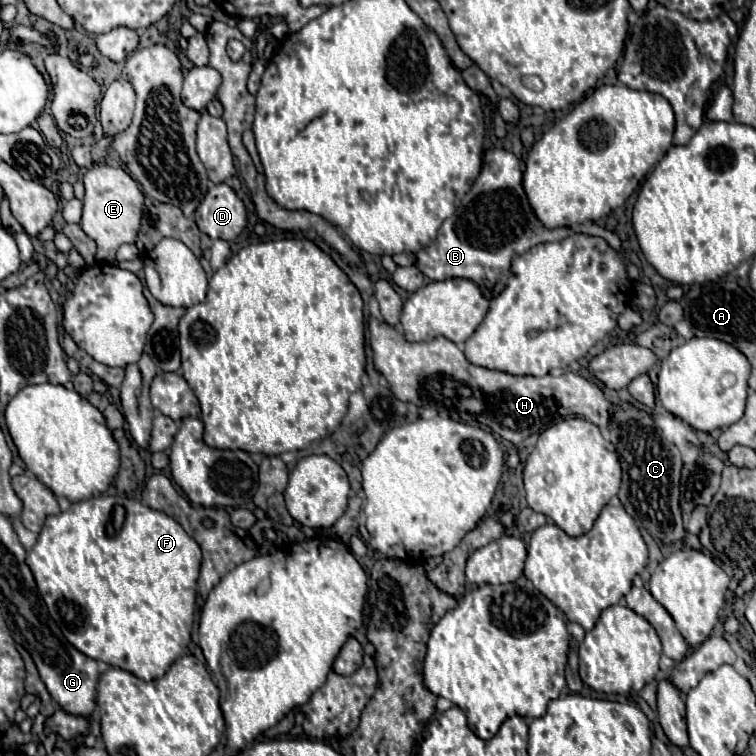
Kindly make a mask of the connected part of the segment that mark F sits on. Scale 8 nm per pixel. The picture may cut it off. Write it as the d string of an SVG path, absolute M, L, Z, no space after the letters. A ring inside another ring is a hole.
M103 494L86 499L86 501L78 501L78 503L72 503L64 497L60 497L58 503L60 513L50 515L46 519L44 529L42 529L34 549L26 557L26 563L34 573L38 591L40 591L40 595L42 595L42 599L50 611L50 617L60 625L64 637L84 655L88 655L96 661L104 661L112 667L120 667L124 671L130 671L144 681L152 681L152 679L162 677L166 673L166 669L182 655L182 651L190 643L190 629L194 623L194 607L196 607L196 579L200 573L200 559L202 559L198 543L172 517L168 517L162 511L154 511L154 509L146 507L136 499Z

